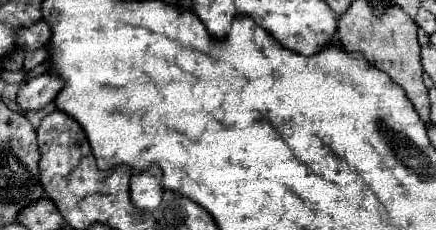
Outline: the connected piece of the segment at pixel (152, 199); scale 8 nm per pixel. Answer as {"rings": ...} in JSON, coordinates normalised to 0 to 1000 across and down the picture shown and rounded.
{"rings":[[[337,730],[333,748],[305,757],[300,774],[300,878],[346,922],[369,887],[374,817],[369,817],[369,739],[365,730]]]}

